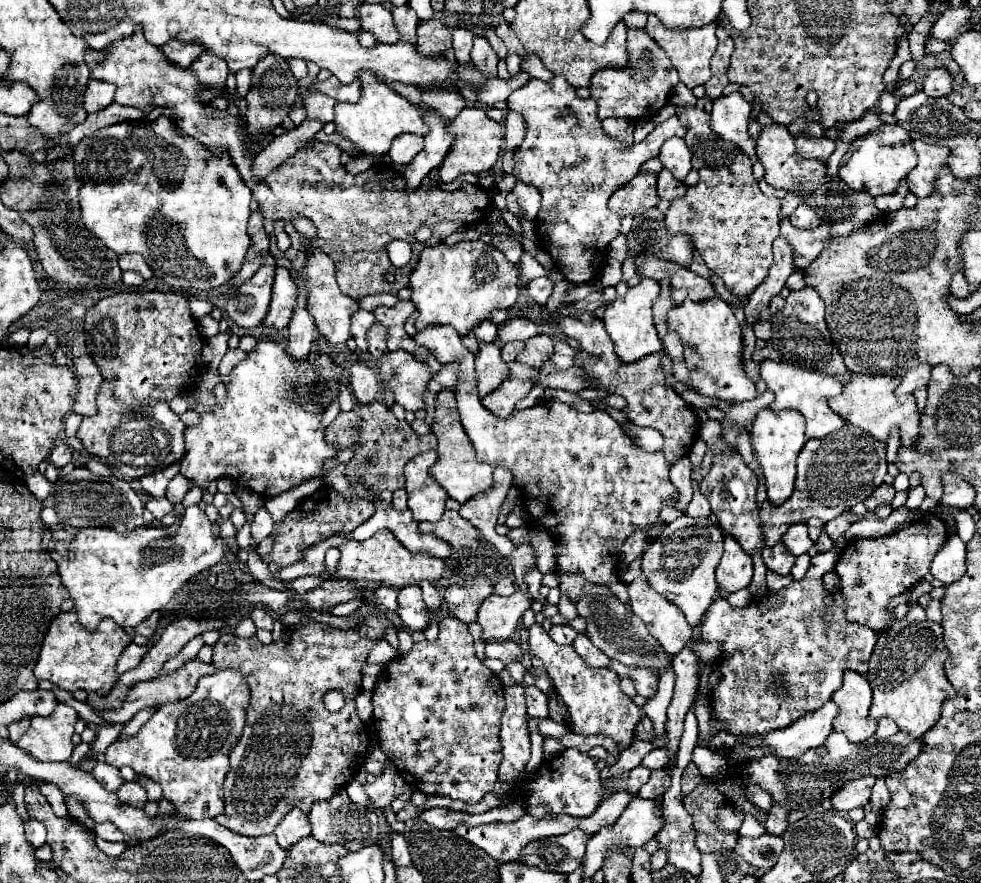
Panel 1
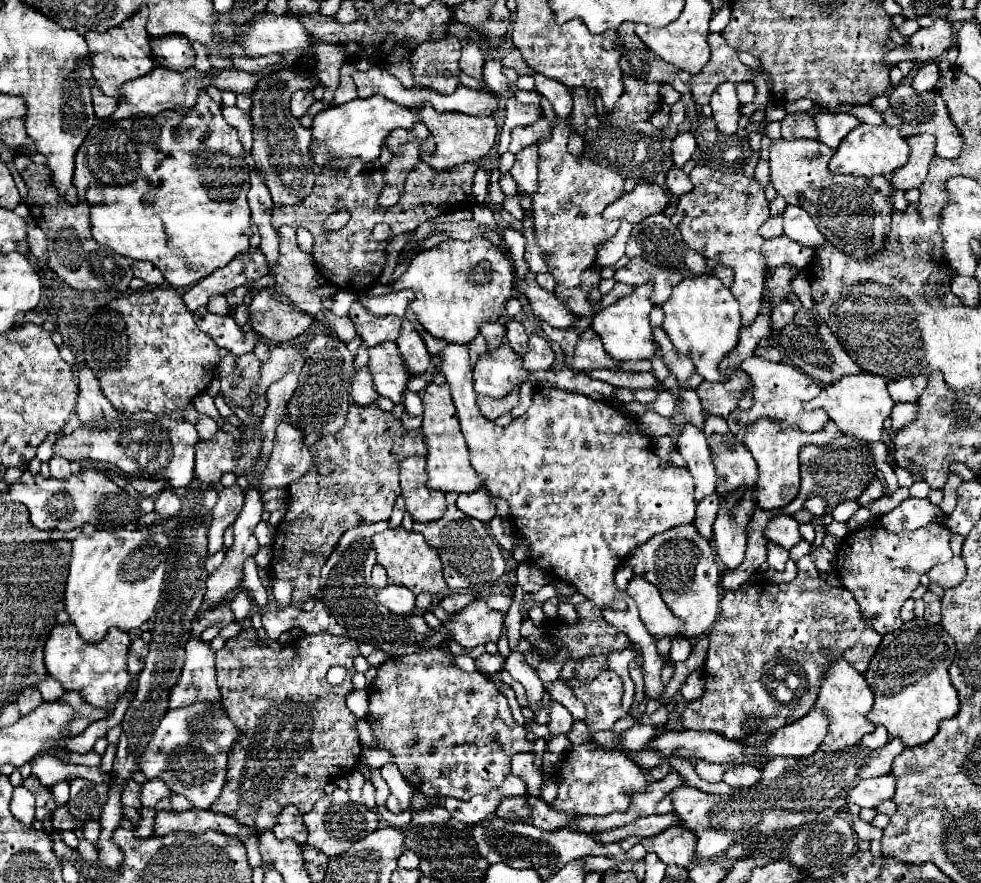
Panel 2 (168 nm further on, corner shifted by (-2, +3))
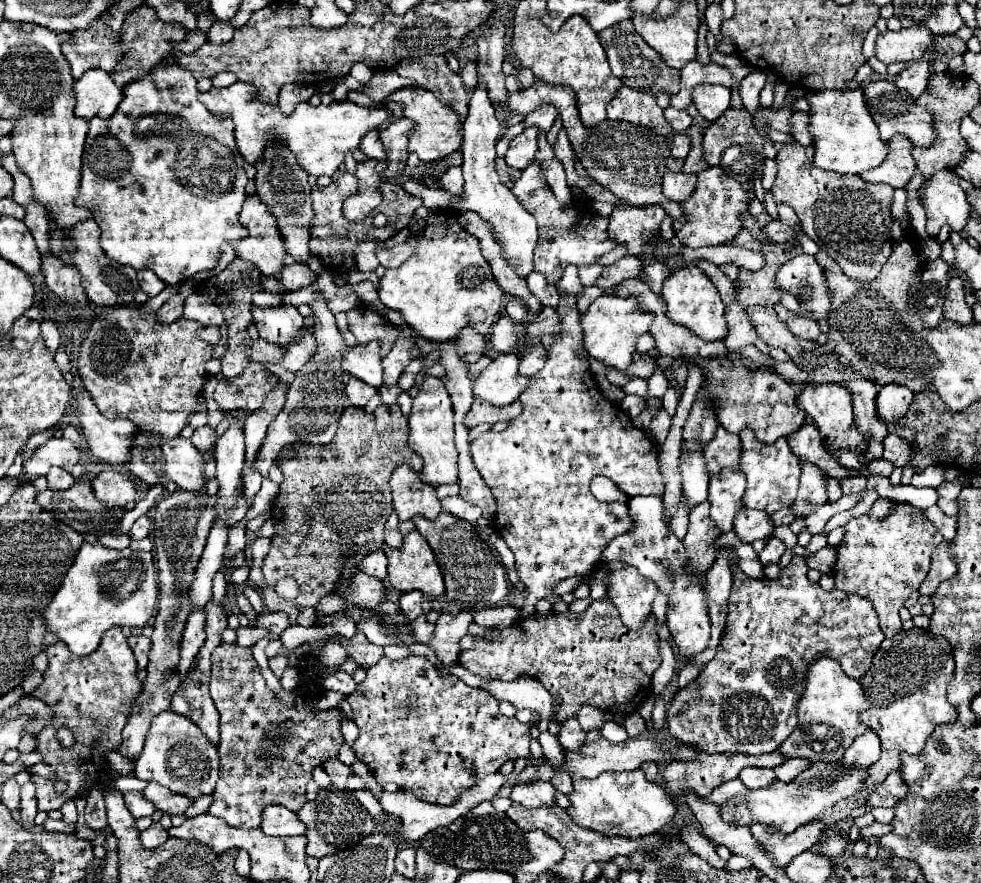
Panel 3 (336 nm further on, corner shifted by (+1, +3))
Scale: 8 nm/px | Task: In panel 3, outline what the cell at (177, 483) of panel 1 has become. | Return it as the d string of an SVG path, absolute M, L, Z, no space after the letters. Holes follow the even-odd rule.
M141 515L141 517L133 523L133 527L131 527L131 531L129 531L129 537L131 537L131 539L145 539L147 533L149 533L149 529L151 529L151 519L149 519L147 515Z

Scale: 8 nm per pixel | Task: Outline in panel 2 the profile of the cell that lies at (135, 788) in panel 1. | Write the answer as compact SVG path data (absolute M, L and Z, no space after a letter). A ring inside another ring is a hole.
M150 779L150 781L146 781L144 785L142 785L142 791L140 791L140 803L142 803L142 807L156 807L156 803L160 801L160 799L164 799L164 797L168 797L170 795L170 789L168 789L168 785L164 783L164 781L160 781L160 779Z

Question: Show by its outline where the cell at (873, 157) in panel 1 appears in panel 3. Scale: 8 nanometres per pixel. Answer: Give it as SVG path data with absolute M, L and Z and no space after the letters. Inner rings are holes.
M861 89L805 93L809 101L809 133L815 147L815 165L835 173L861 173L883 163L887 143L879 139L877 125L865 107Z

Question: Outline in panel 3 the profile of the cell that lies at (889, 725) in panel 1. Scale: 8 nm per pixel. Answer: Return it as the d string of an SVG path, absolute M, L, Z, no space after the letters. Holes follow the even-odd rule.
M865 731L861 737L853 741L853 745L843 755L843 767L845 769L869 769L879 759L879 739L875 731Z

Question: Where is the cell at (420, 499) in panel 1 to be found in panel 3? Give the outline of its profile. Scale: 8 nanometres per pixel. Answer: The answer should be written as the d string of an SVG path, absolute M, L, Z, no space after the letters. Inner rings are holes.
M401 465L391 475L393 507L399 521L407 521L413 515L423 515L425 519L435 519L441 513L441 503L437 499L435 487L423 483L419 475Z

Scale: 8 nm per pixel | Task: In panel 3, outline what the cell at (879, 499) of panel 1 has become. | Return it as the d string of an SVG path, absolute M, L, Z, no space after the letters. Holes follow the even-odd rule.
M847 477L847 479L841 479L841 489L843 489L845 495L861 493L861 491L865 491L865 485L867 485L867 477Z

